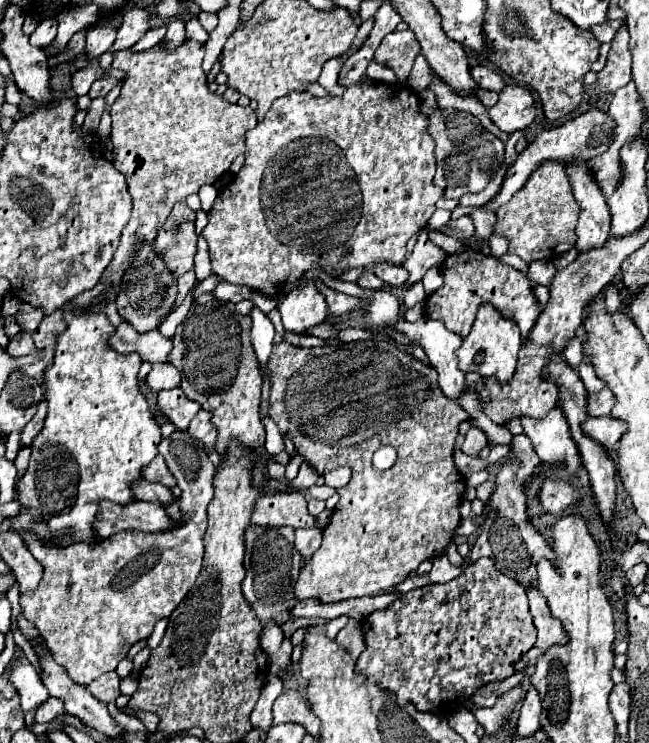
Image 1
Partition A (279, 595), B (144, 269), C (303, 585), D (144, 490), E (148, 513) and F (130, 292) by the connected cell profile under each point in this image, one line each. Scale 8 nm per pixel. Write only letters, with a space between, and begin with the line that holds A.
A
B F
C
D
E

